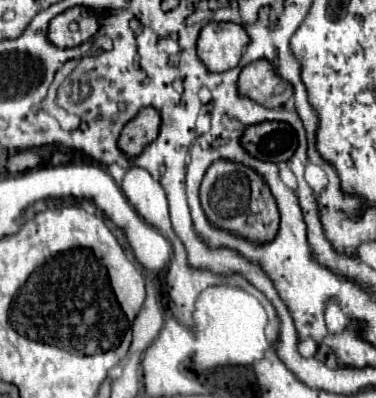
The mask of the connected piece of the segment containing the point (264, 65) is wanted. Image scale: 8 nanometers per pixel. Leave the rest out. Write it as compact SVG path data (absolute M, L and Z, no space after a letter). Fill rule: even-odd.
M262 58L242 68L240 78L238 78L238 88L240 88L240 94L248 96L250 100L266 108L276 108L276 106L282 106L292 96L290 86L280 94L276 92L280 82L282 78L278 76L276 66L272 66L272 62Z

